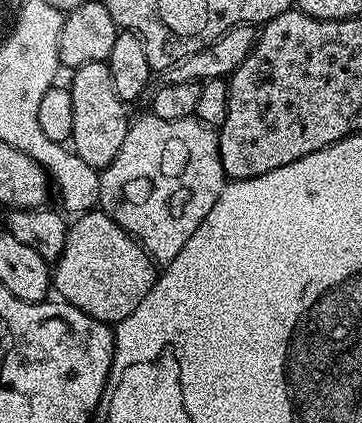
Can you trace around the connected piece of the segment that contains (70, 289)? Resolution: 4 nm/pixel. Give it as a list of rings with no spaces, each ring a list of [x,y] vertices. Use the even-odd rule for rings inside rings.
[[[103,212],[83,213],[74,221],[77,222],[69,225],[61,256],[51,269],[51,285],[56,296],[97,321],[116,323],[127,319],[157,280],[153,258]]]

